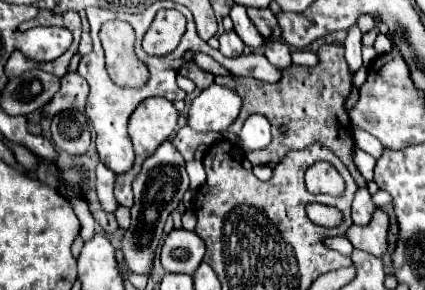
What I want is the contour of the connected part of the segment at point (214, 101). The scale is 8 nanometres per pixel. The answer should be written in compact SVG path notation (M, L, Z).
M210 85L208 89L200 91L200 95L192 101L188 111L188 127L198 133L216 131L224 133L232 121L238 117L242 107L242 99L226 87Z

